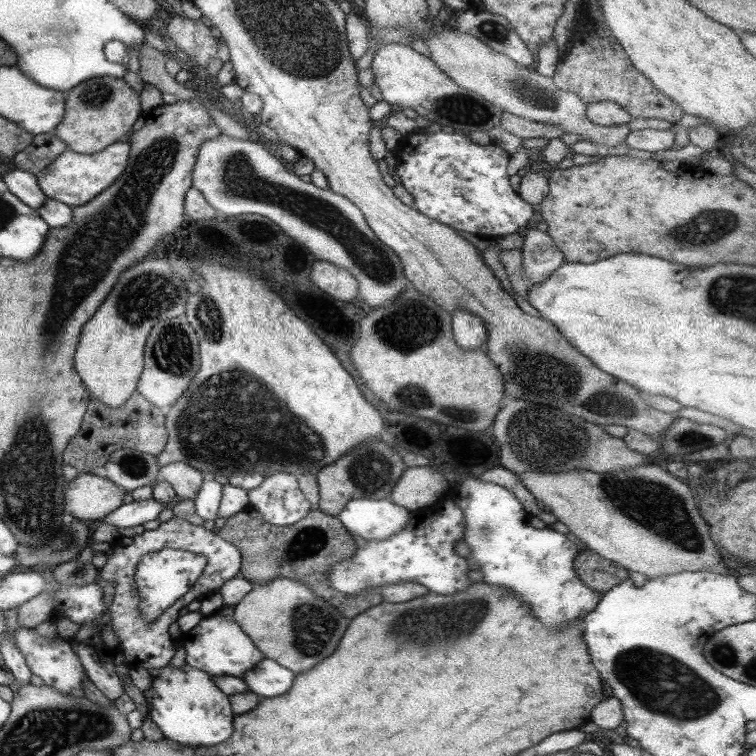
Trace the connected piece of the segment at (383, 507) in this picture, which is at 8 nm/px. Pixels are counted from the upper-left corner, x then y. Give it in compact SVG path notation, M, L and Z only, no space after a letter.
M355 498L345 504L336 519L351 536L355 534L364 540L385 540L404 527L409 515L409 511L392 504L388 498Z

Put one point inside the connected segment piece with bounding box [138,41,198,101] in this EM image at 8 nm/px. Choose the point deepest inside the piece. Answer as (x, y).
(150, 61)

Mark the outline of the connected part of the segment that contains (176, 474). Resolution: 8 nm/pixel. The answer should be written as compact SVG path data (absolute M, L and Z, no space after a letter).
M172 462L159 467L160 479L175 491L176 500L193 500L203 480L202 472L184 462Z

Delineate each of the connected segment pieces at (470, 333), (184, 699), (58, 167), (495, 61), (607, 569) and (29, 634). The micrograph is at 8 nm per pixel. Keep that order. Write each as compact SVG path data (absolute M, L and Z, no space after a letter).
M454 309L451 314L452 337L455 344L469 352L484 347L486 330L484 324L465 309Z
M167 664L160 671L143 697L147 703L147 716L162 736L184 747L213 746L227 740L233 732L229 698L212 683L210 675L187 664L179 668Z
M126 139L114 142L94 153L79 154L66 148L35 175L36 183L41 192L50 199L58 200L70 207L85 204L105 190L125 170L129 151L130 146Z
M458 29L439 32L425 37L424 44L431 59L441 72L444 72L457 86L481 96L488 104L500 108L517 118L531 122L549 123L565 134L577 134L581 140L603 146L617 146L630 133L627 124L621 126L599 126L593 124L586 115L586 104L572 92L558 89L552 77L541 76L536 72L514 63L504 54L495 52L480 40L459 32Z
M586 546L578 548L572 567L587 588L601 595L628 578L627 570L623 570L621 565L601 558Z
M23 627L16 628L14 635L10 636L14 640L14 646L24 656L26 665L30 673L39 676L44 684L56 688L63 696L67 698L85 698L81 690L81 681L86 677L80 660L73 654L69 640L58 637L54 642L37 636L32 629Z

